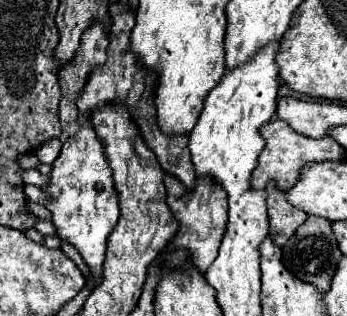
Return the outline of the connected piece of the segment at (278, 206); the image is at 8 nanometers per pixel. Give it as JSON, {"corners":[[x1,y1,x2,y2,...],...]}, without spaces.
{"corners":[[272,181,266,185,268,193,268,217,270,217,270,239,274,245,282,247,294,231,306,221,306,211,288,203,286,193,280,191]]}

